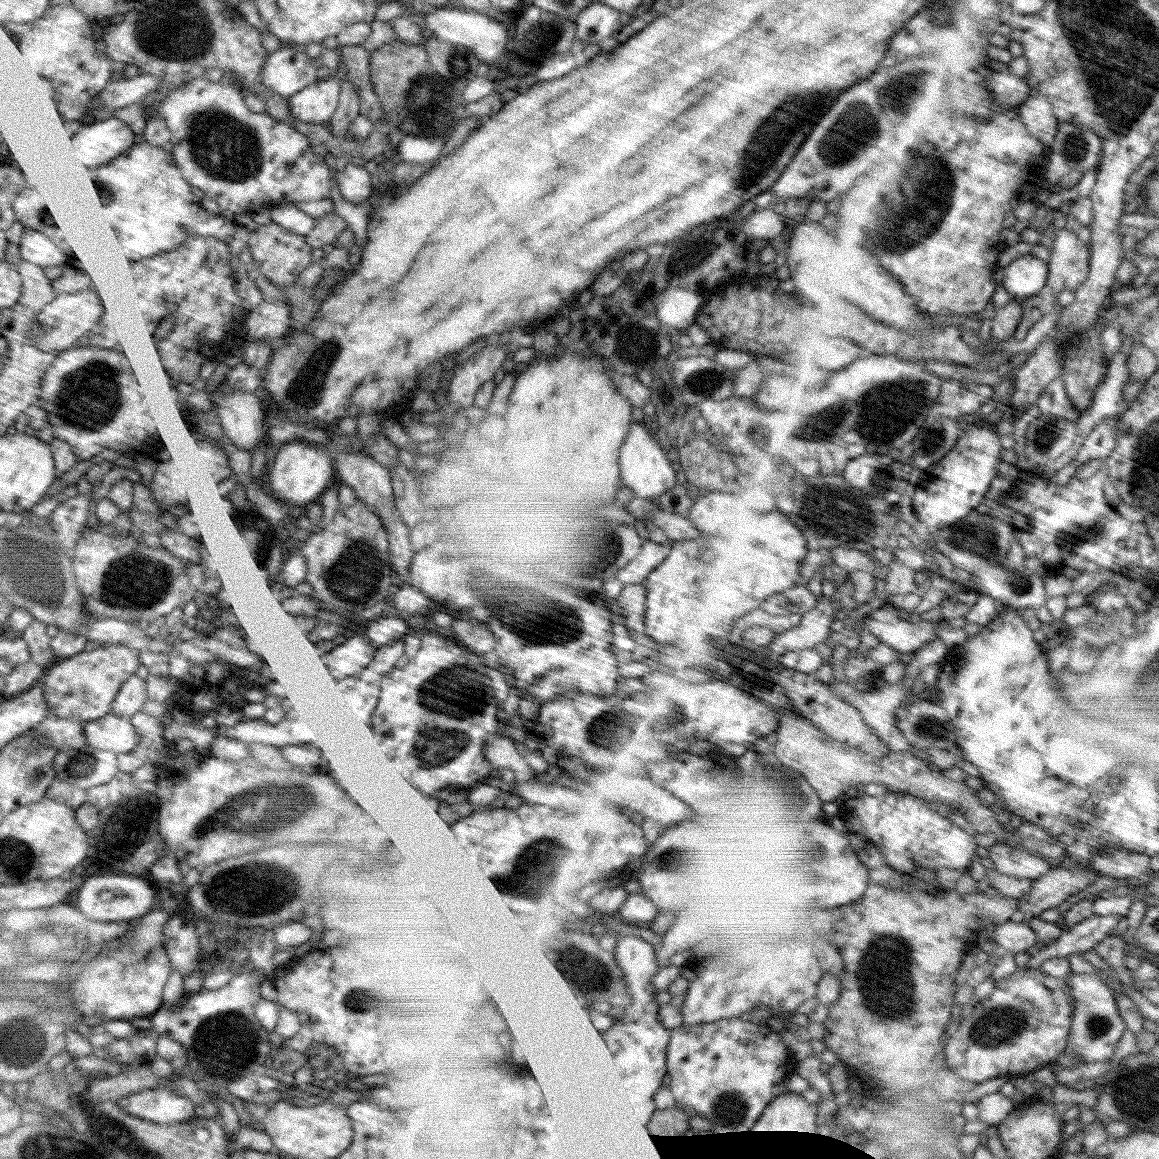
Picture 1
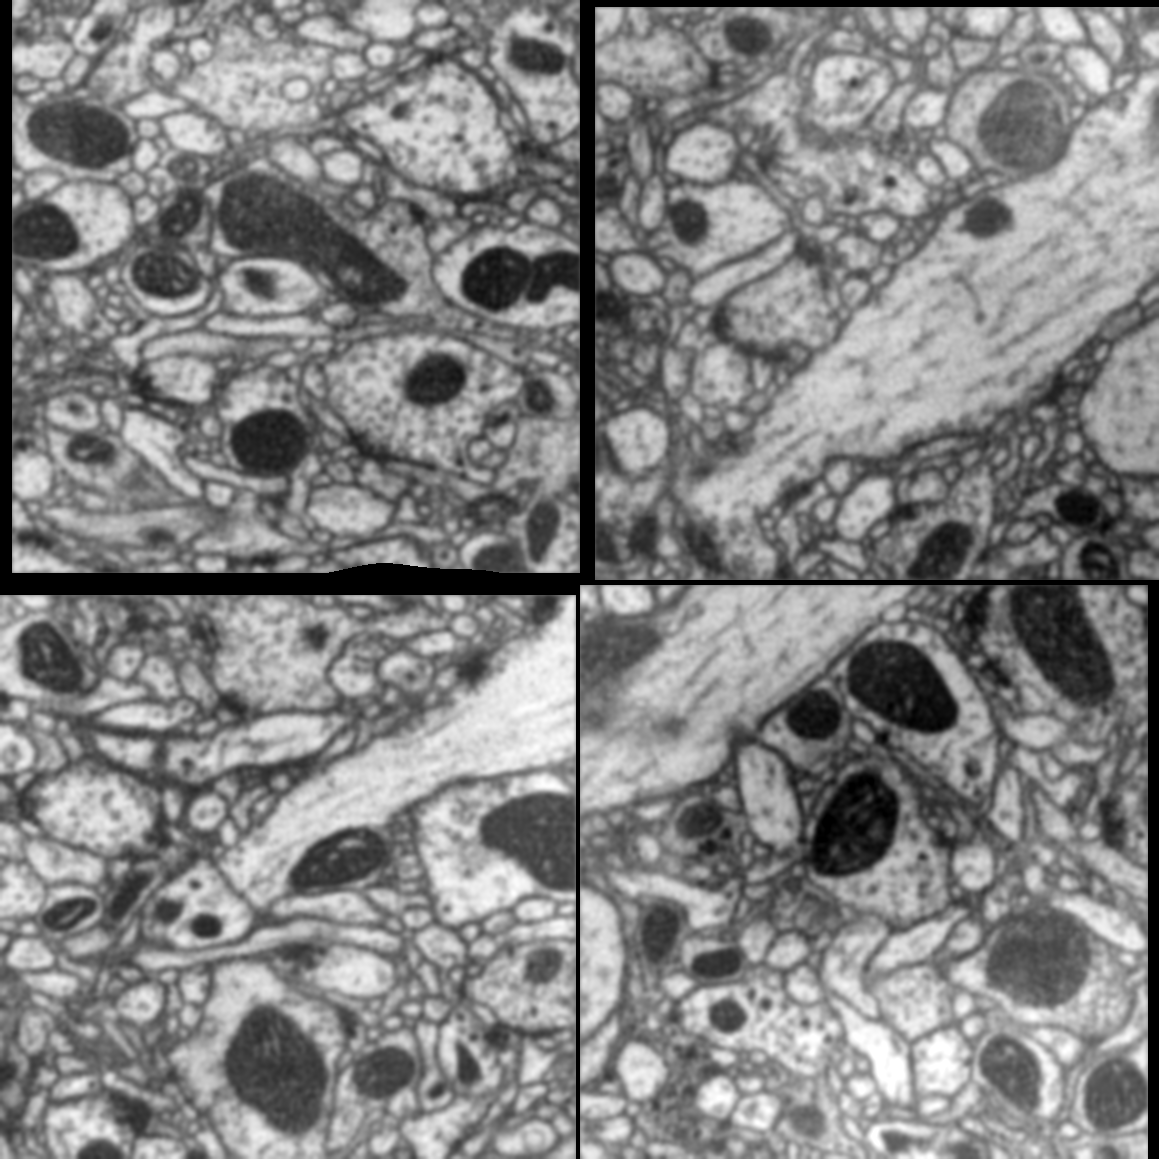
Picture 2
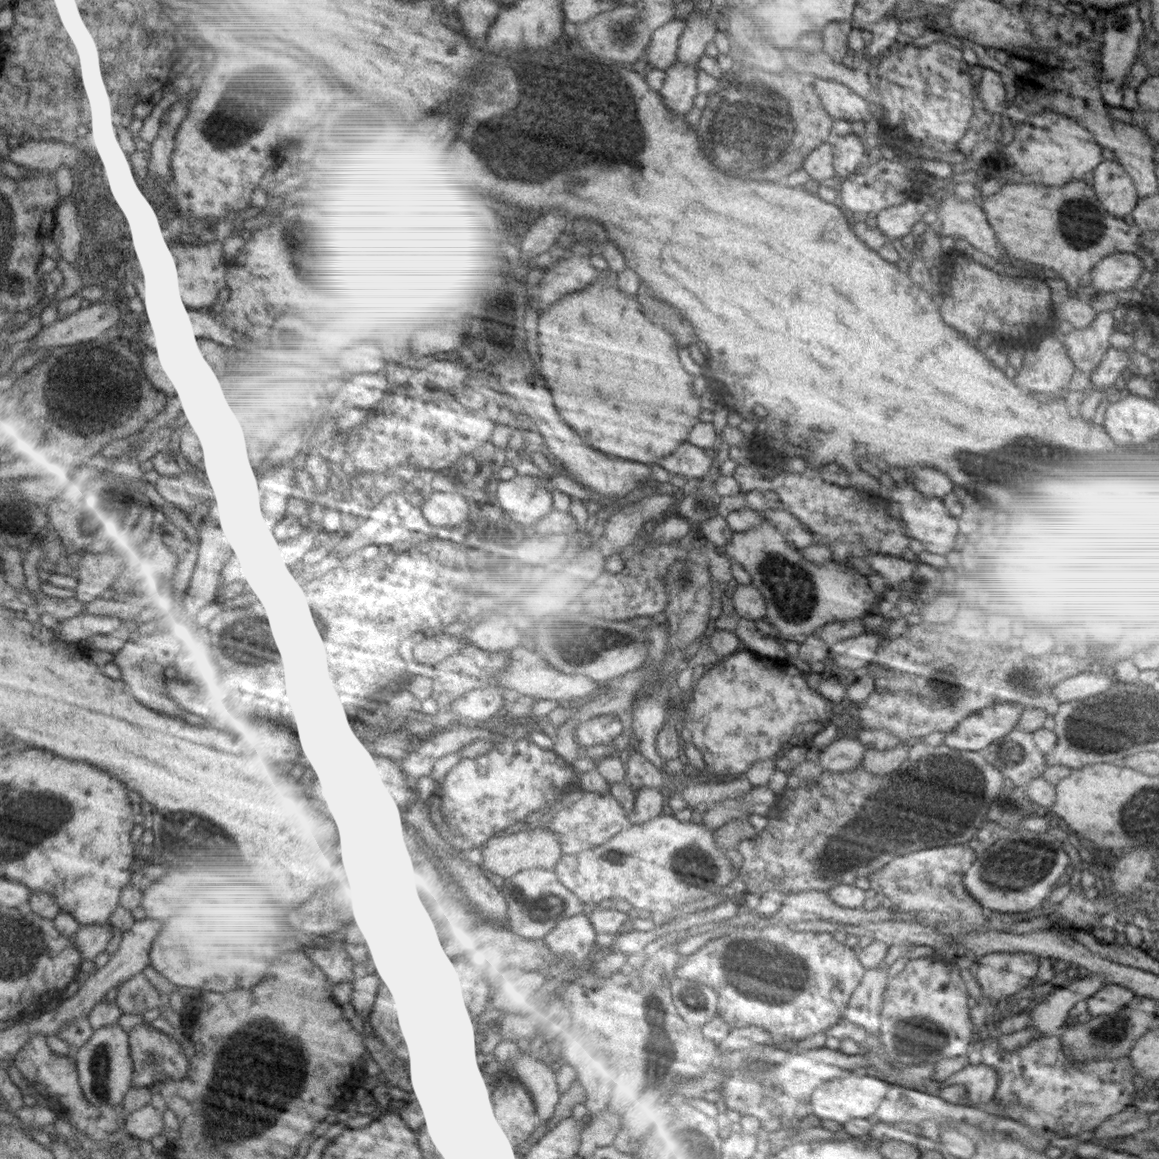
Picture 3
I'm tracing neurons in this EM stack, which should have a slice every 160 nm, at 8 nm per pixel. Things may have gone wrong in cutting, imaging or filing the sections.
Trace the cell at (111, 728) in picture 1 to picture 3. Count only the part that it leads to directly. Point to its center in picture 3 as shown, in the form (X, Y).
(989, 724)

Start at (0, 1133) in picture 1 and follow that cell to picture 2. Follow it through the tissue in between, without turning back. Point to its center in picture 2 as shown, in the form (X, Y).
(31, 472)

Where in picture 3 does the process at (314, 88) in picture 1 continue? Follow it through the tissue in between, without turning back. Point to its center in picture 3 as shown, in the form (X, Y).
(841, 105)

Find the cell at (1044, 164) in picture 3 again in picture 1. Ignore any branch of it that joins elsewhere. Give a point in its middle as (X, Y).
(98, 145)

